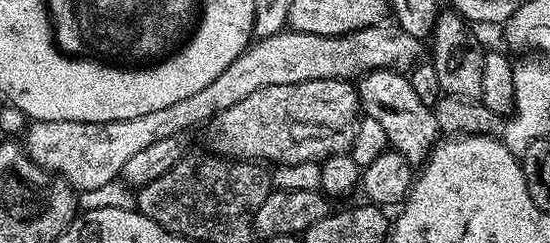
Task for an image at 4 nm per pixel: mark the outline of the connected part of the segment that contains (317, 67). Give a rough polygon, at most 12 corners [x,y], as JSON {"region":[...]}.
{"region":[[392,22],[253,41],[168,108],[115,122],[31,121],[24,149],[75,191],[260,88],[406,72]]}

